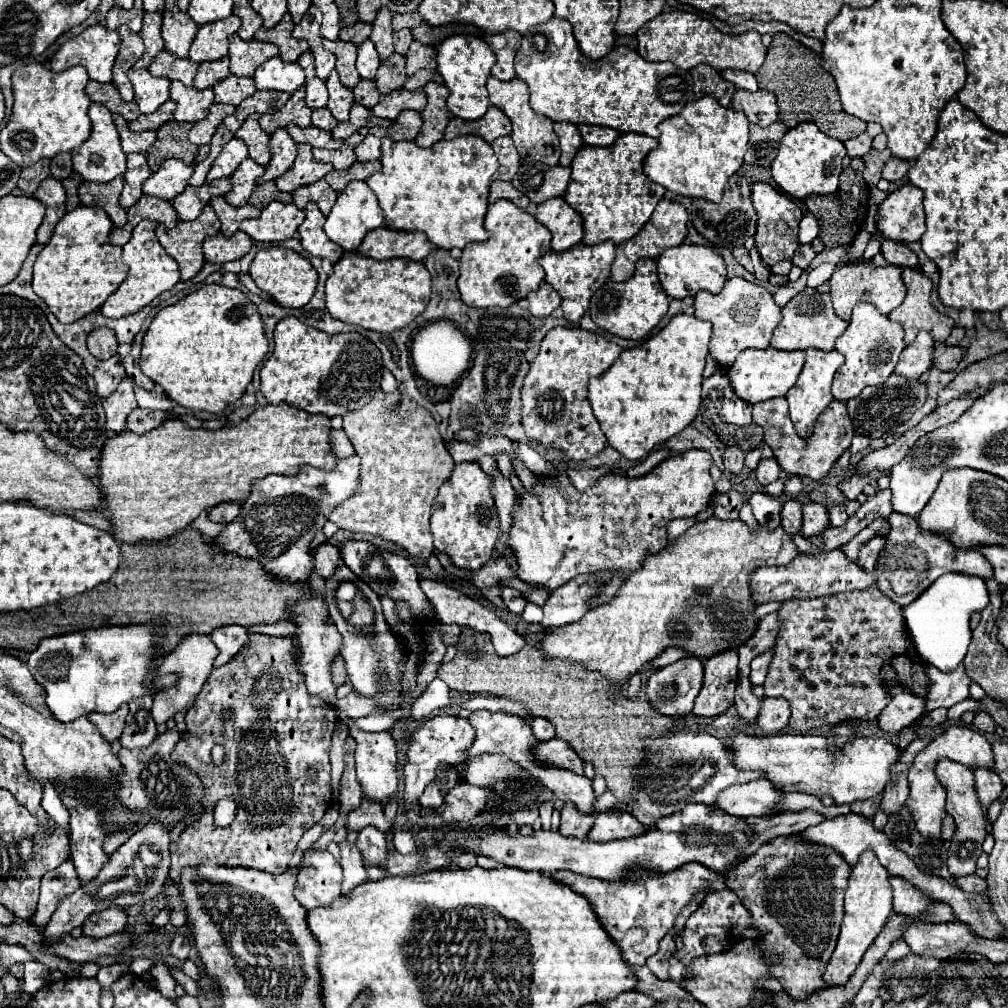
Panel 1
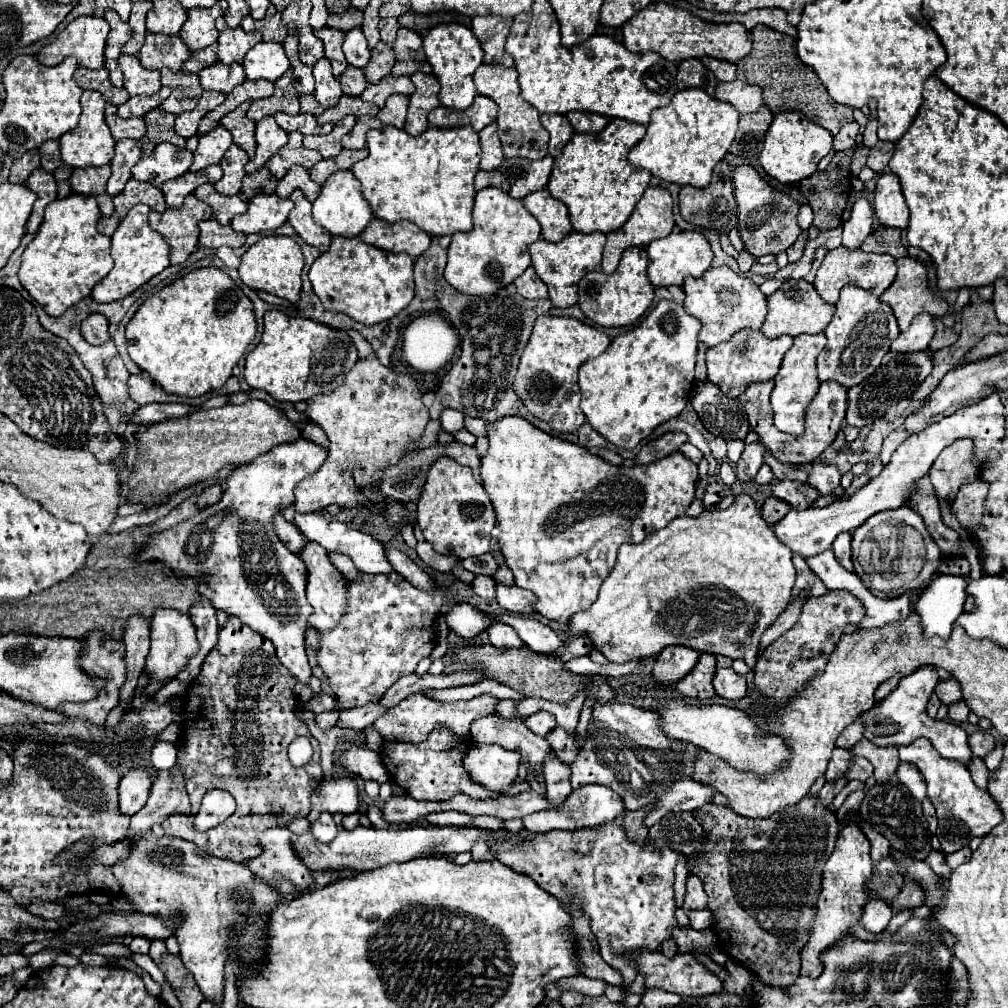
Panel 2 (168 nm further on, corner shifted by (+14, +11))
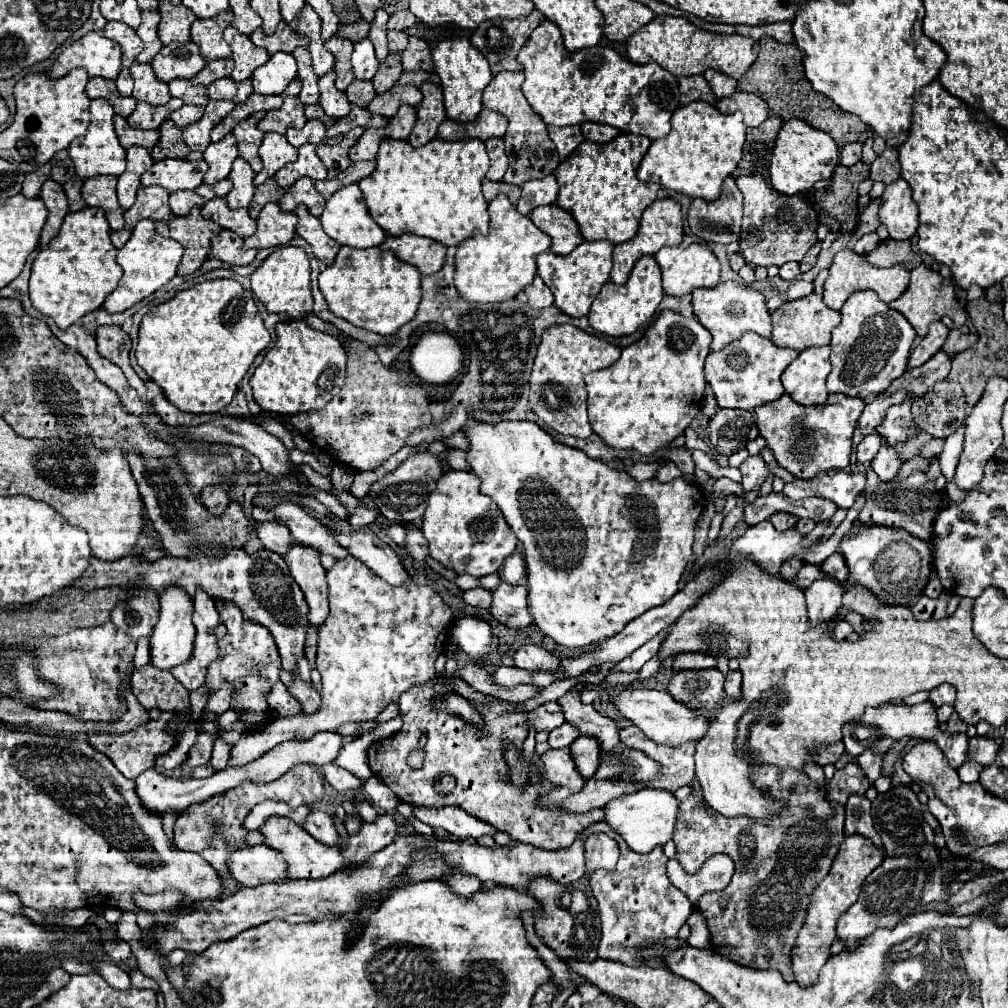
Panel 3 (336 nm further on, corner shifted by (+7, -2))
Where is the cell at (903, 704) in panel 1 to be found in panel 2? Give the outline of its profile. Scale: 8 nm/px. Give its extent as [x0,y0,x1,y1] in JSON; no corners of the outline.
[836,720,864,748]

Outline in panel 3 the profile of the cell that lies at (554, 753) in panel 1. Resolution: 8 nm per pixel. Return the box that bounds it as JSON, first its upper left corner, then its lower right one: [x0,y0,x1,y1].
[571,737,599,779]

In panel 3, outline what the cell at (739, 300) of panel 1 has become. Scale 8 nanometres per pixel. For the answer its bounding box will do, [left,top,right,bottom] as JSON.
[693,281,771,351]

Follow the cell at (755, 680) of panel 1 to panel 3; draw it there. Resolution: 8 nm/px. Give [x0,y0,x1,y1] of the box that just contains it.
[805,579,843,625]

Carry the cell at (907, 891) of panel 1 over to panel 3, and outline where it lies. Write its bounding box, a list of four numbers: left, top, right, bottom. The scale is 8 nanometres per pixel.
[845,795,883,851]

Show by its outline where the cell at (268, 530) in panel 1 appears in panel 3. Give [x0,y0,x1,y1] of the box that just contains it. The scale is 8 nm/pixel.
[75,547,309,673]

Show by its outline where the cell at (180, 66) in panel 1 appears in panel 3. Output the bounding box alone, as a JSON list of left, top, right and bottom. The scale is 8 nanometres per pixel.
[153,43,205,81]

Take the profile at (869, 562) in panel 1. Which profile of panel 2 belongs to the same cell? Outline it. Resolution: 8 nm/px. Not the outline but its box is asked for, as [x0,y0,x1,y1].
[834,532,852,570]

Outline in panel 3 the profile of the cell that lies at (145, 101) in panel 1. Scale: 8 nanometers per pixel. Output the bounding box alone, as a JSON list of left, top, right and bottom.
[131,63,171,105]

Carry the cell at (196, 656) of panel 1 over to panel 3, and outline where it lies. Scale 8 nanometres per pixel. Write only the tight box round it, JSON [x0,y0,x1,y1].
[151,589,195,669]

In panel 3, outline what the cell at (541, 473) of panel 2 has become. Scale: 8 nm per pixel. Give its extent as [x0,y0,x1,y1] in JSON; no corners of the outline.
[463,421,705,649]

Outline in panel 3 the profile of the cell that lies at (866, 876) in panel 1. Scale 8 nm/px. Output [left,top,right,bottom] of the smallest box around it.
[793,835,883,986]

